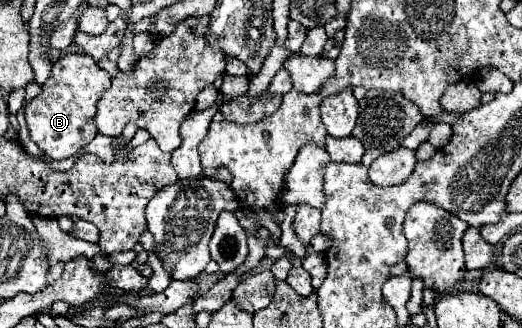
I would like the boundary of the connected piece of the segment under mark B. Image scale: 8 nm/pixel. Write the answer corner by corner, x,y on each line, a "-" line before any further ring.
66,54
56,60
50,80
46,80
42,92
24,108
30,138
36,142
42,154
50,156
52,160
62,160
94,140
98,134
94,126
94,110
98,98
102,98
102,94
110,88
110,82
112,76
104,72
88,54

